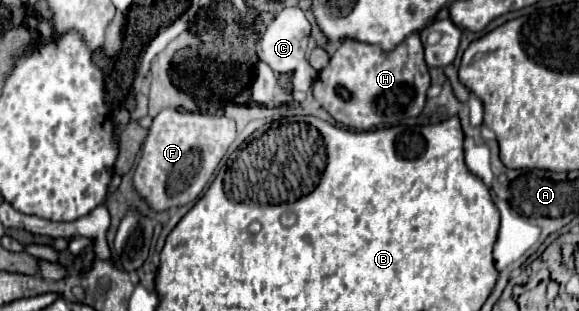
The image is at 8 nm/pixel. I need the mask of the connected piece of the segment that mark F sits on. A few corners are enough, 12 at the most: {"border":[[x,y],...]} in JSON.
{"border":[[164,109],[132,179],[156,213],[192,203],[234,139],[224,115]]}

